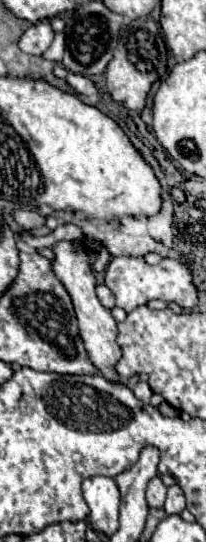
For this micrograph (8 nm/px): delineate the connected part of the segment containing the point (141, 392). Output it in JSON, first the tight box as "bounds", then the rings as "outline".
{"bounds":[133,381,152,404],"outline":[[[139,381],[136,387],[133,389],[133,392],[139,400],[145,404],[150,404],[152,391],[146,381]]]}

